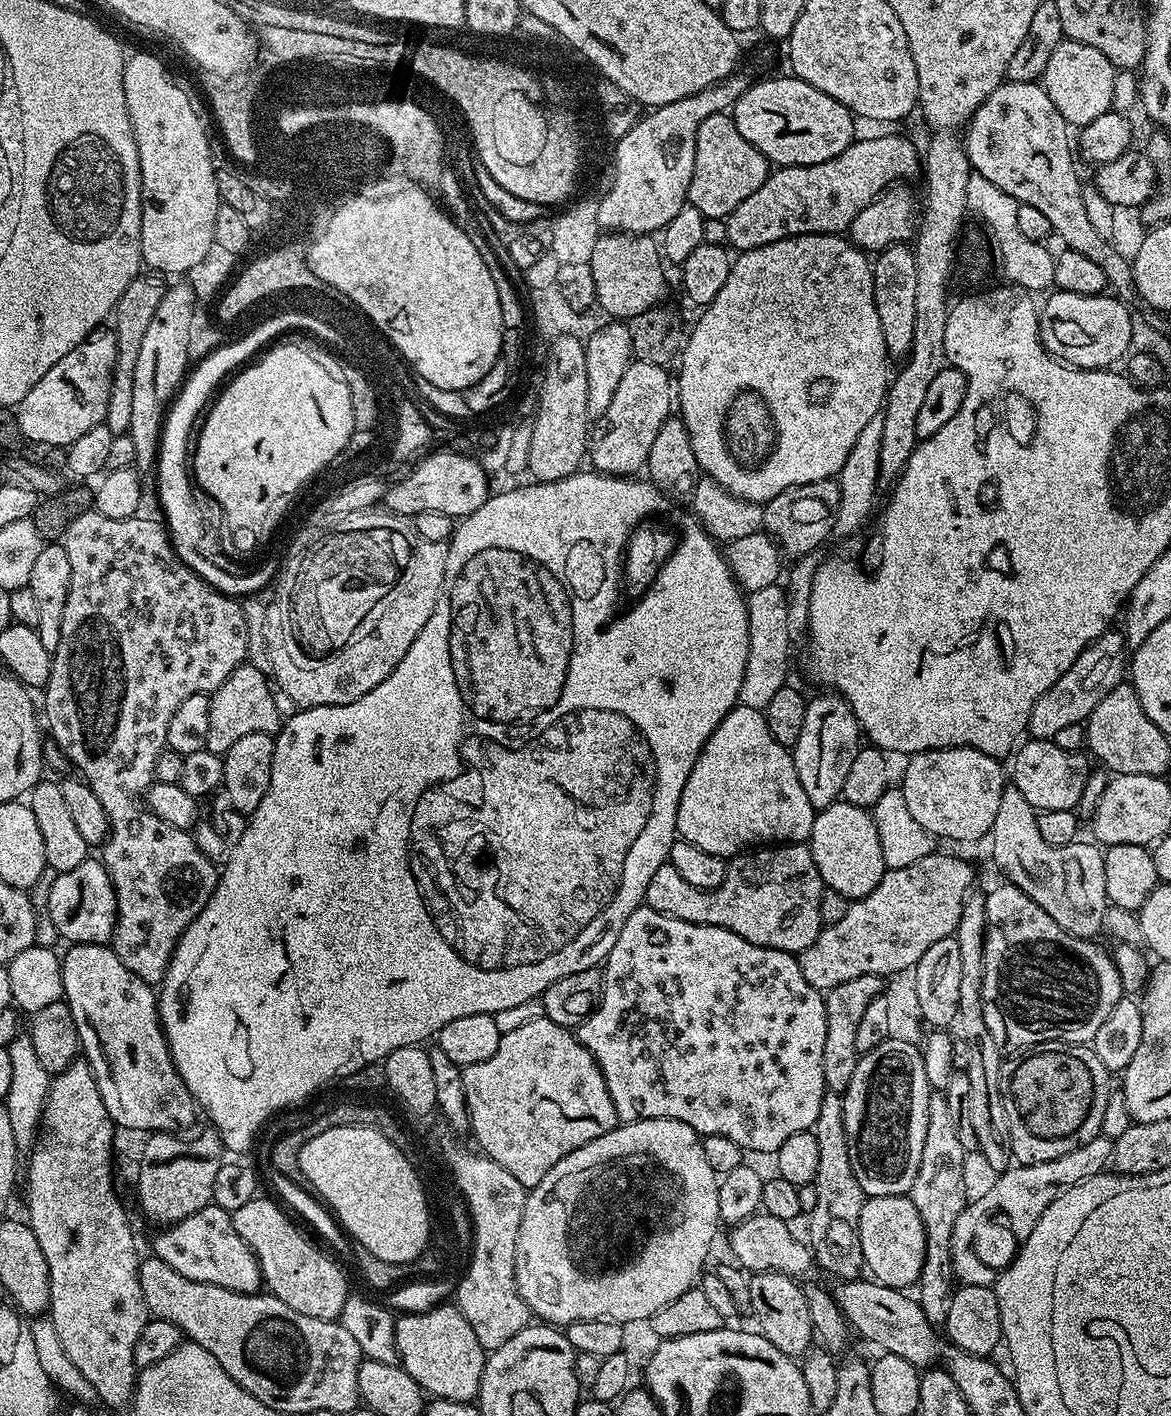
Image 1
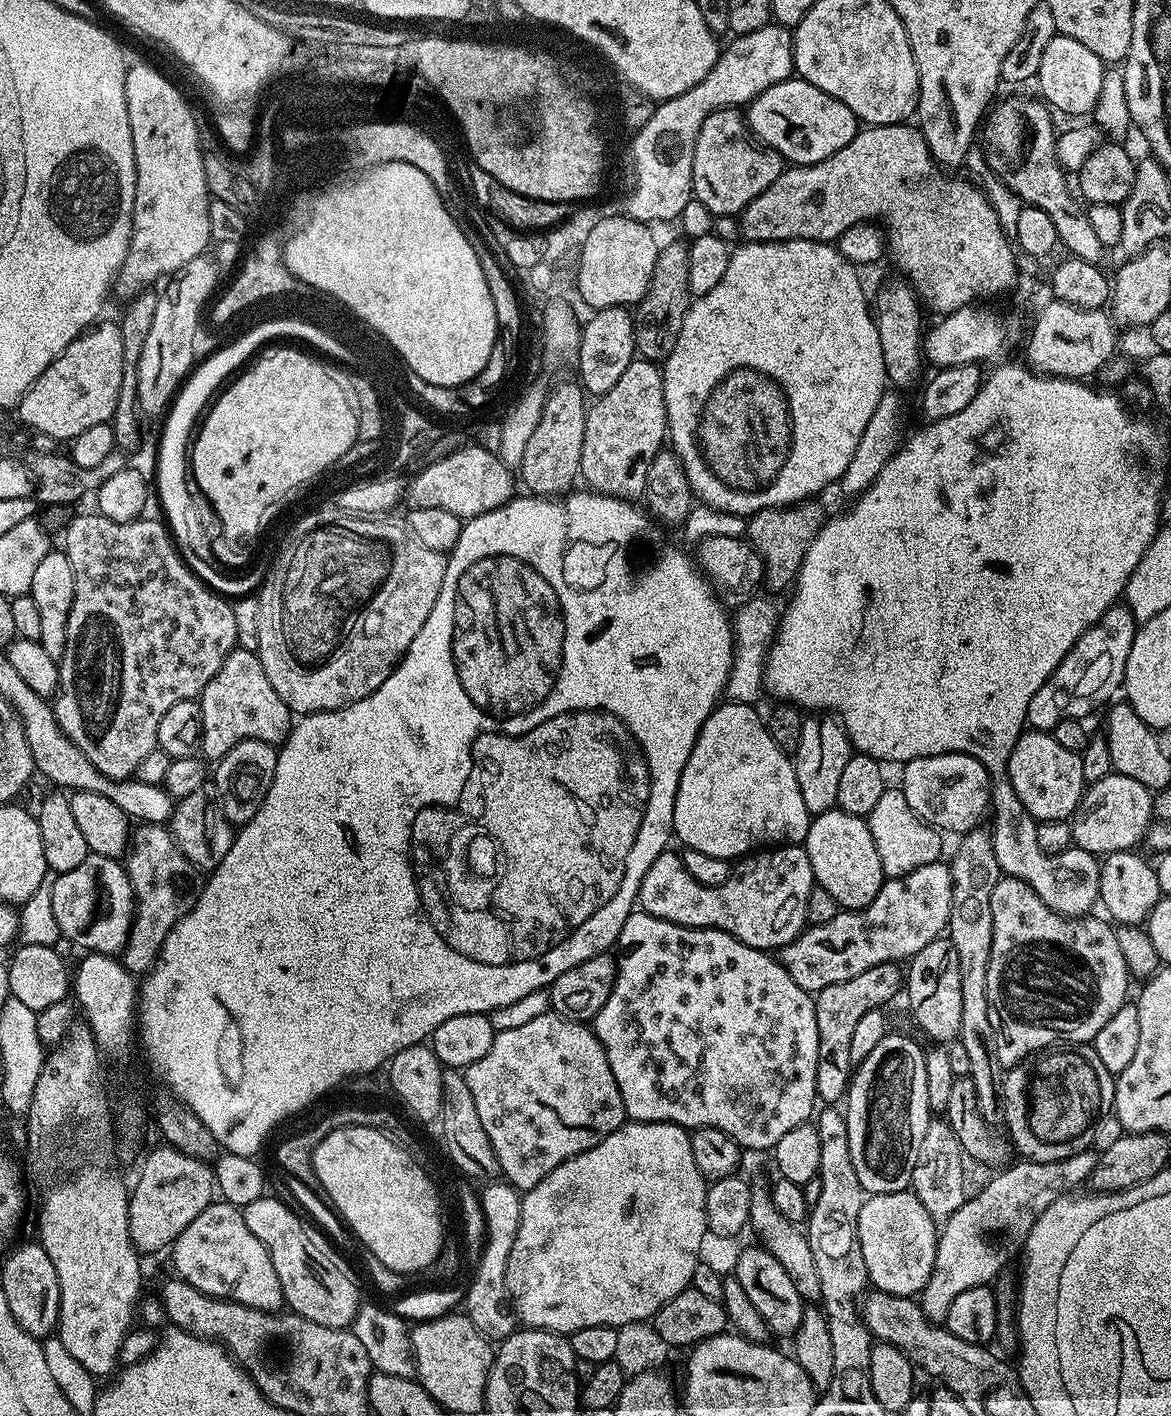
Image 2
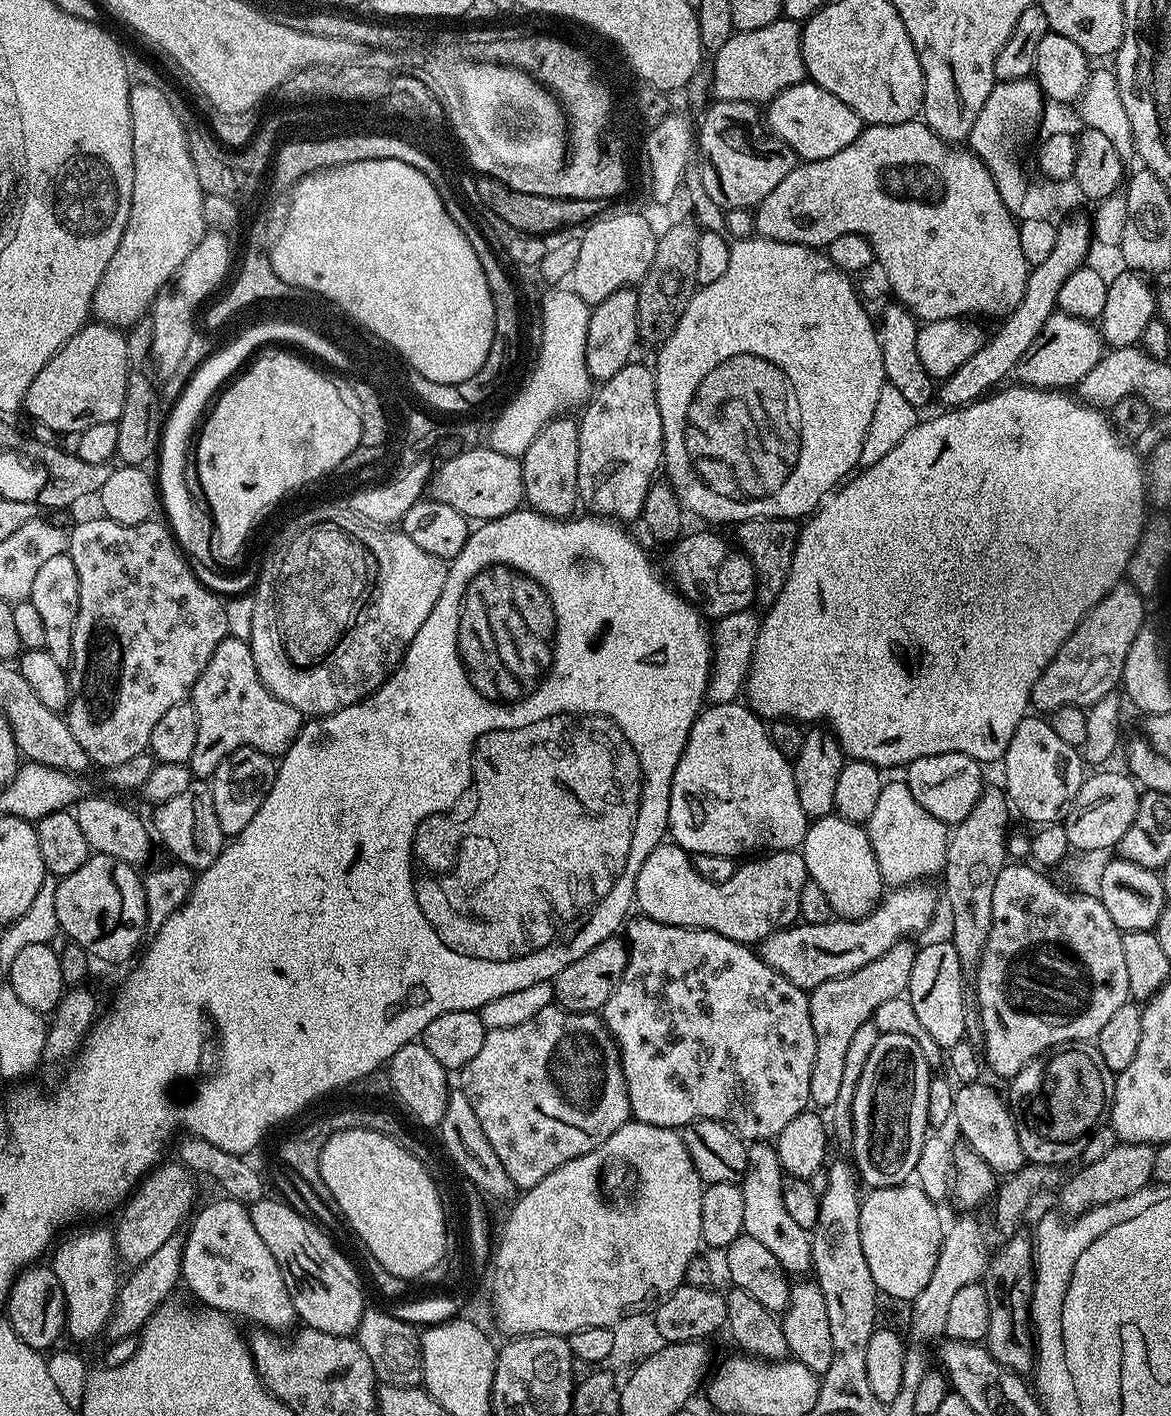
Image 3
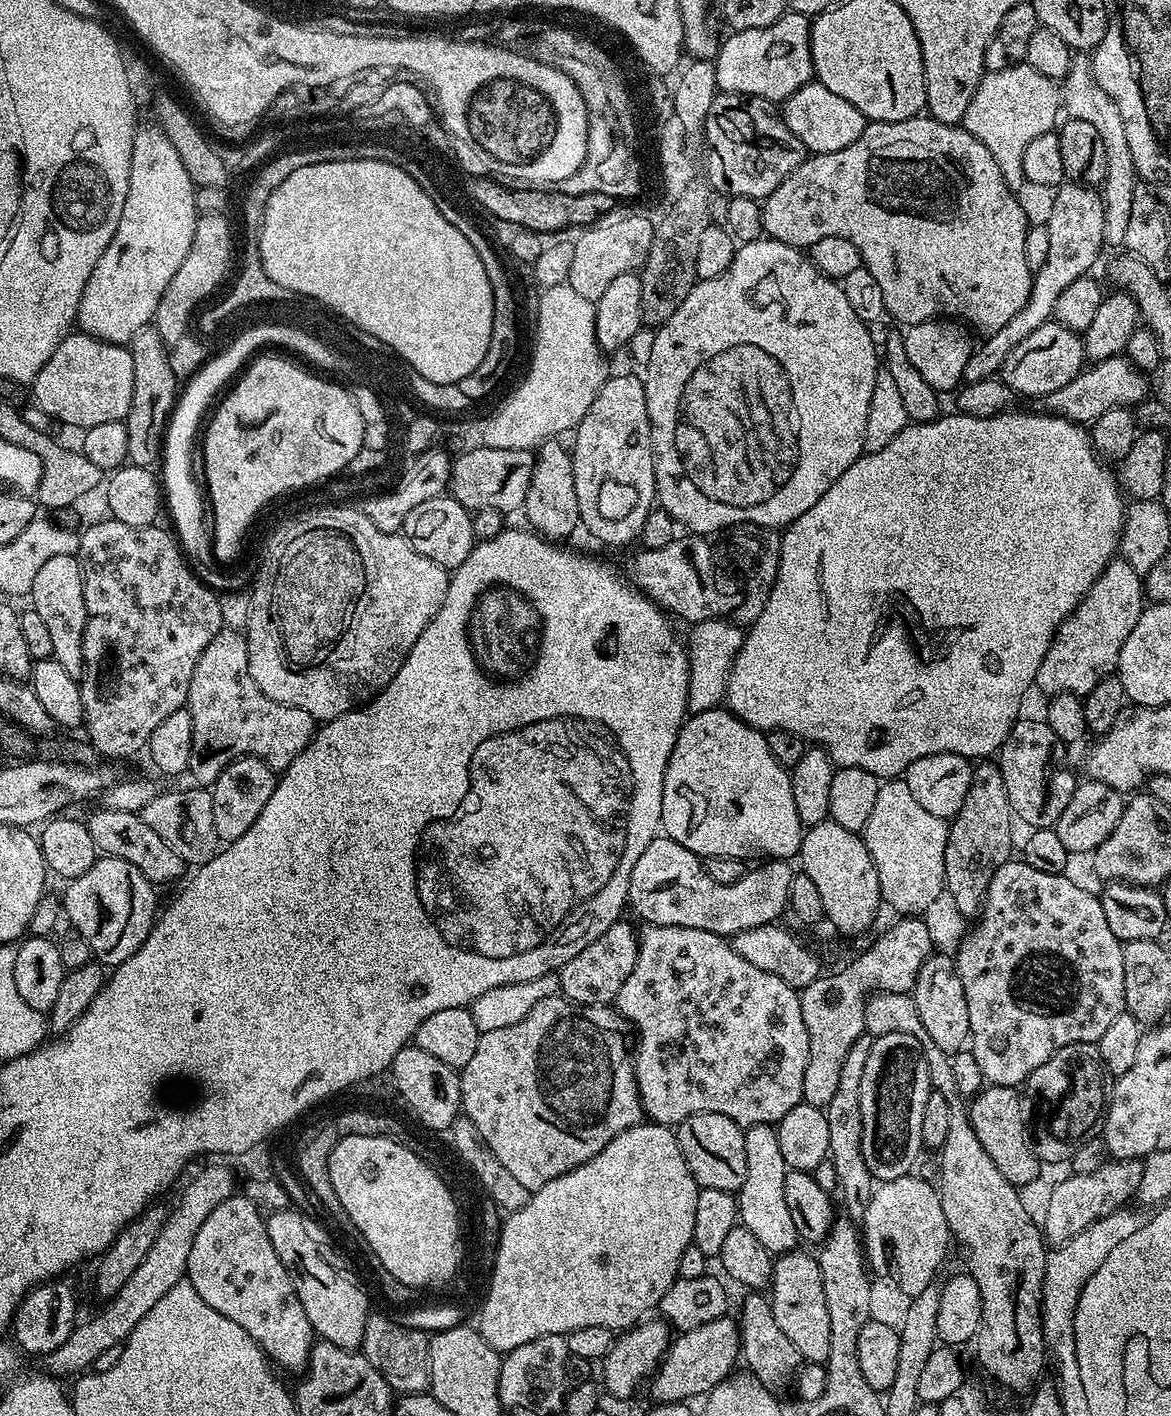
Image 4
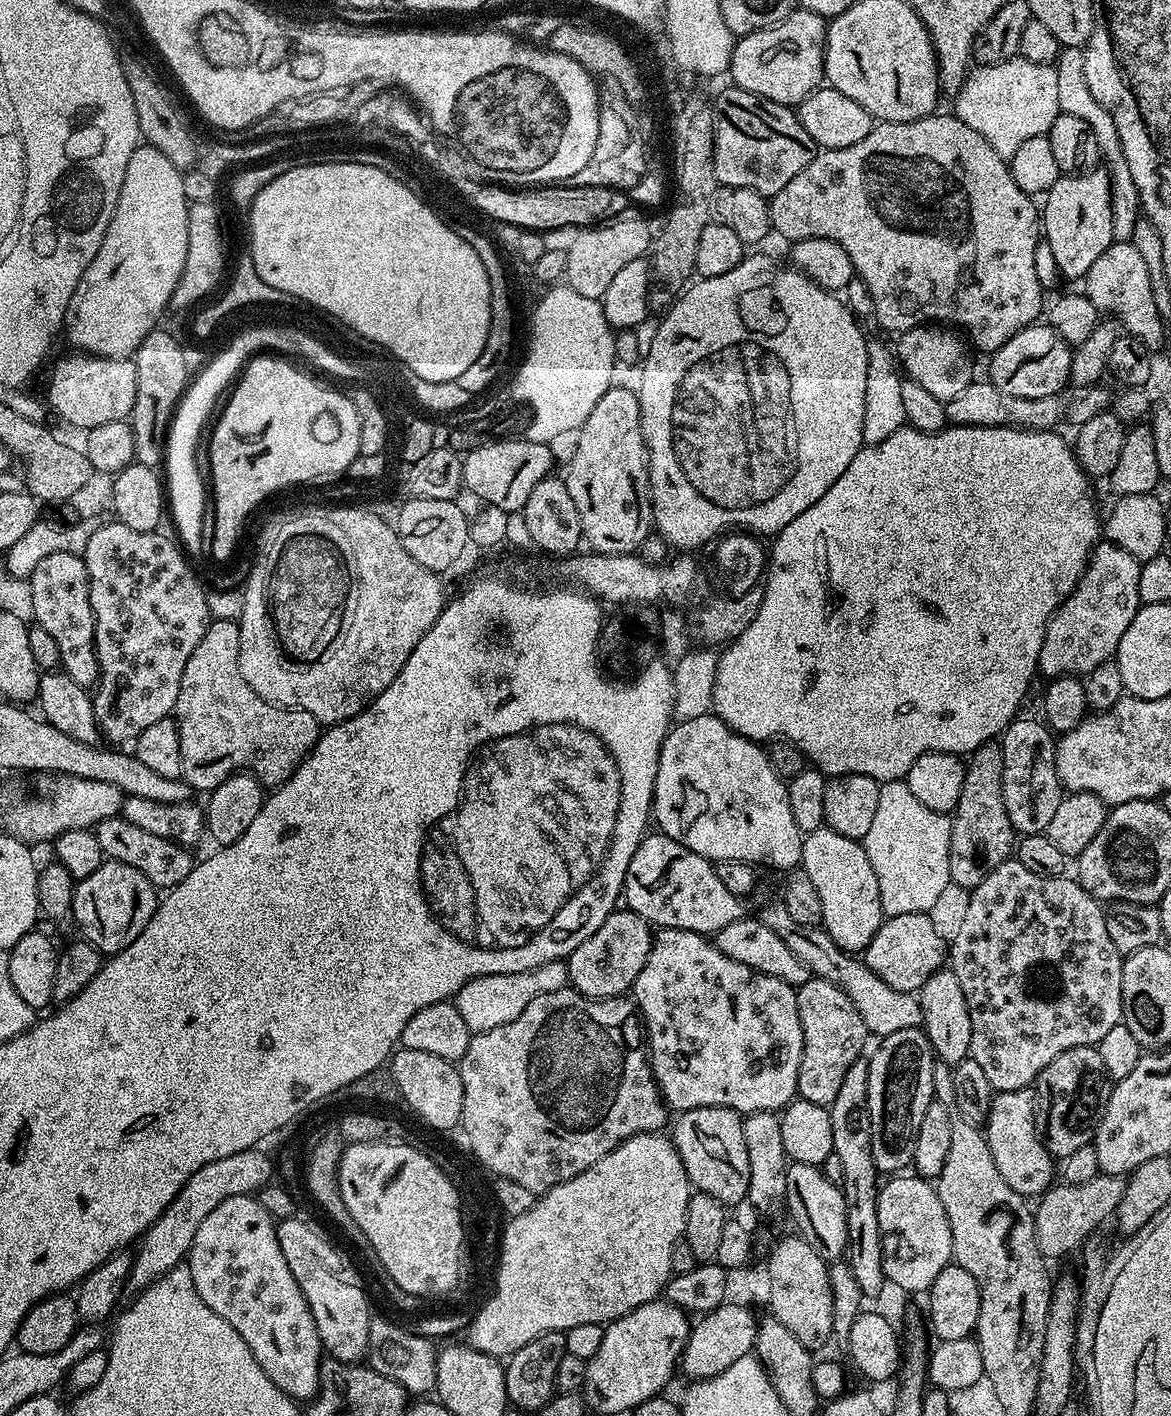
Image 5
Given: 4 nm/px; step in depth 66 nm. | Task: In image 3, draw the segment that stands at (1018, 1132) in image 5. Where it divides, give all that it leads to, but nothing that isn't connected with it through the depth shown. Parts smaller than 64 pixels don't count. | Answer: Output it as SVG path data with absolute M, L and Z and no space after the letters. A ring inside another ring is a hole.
M985 1082L975 1084L960 1084L955 1089L956 1097L952 1107L952 1120L958 1131L964 1135L963 1143L972 1148L986 1166L990 1166L997 1174L1019 1172L1025 1167L1022 1142L1018 1142L1016 1118L1012 1115L1005 1097L1000 1096Z

